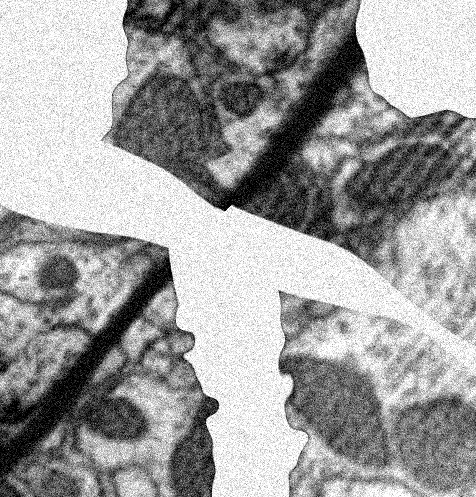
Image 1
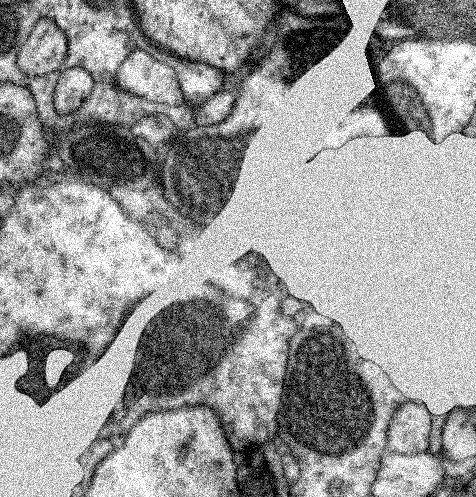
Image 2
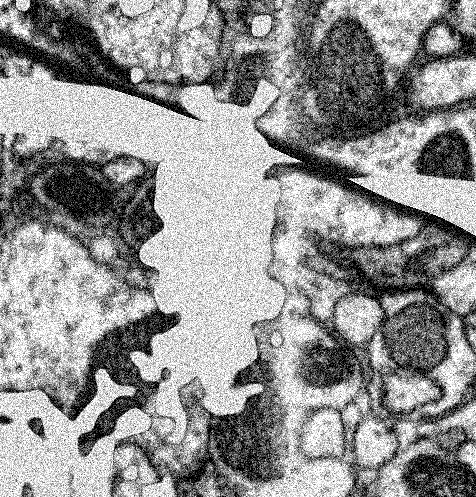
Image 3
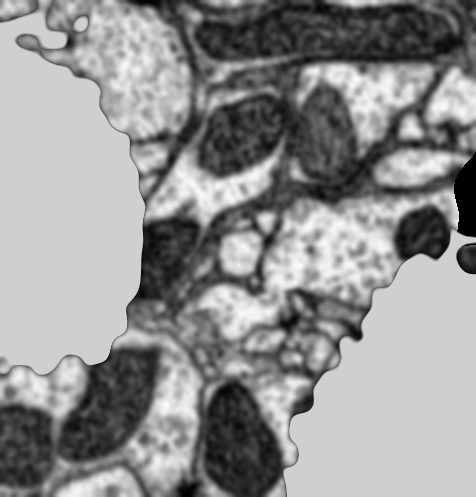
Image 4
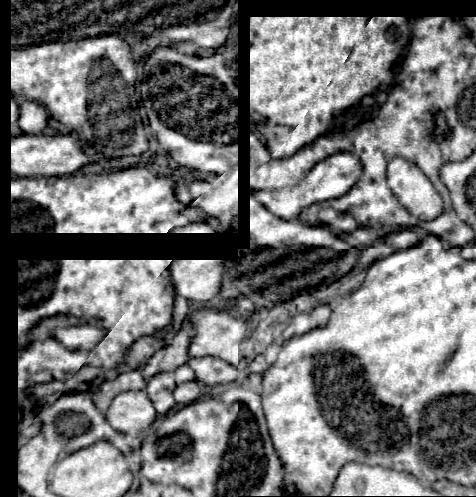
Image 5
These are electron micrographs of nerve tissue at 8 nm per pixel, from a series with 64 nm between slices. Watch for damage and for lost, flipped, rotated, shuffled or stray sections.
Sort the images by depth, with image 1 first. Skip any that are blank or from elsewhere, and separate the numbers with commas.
1, 2, 3, 4, 5

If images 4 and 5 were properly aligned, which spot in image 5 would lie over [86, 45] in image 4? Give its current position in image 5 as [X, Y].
[336, 23]

